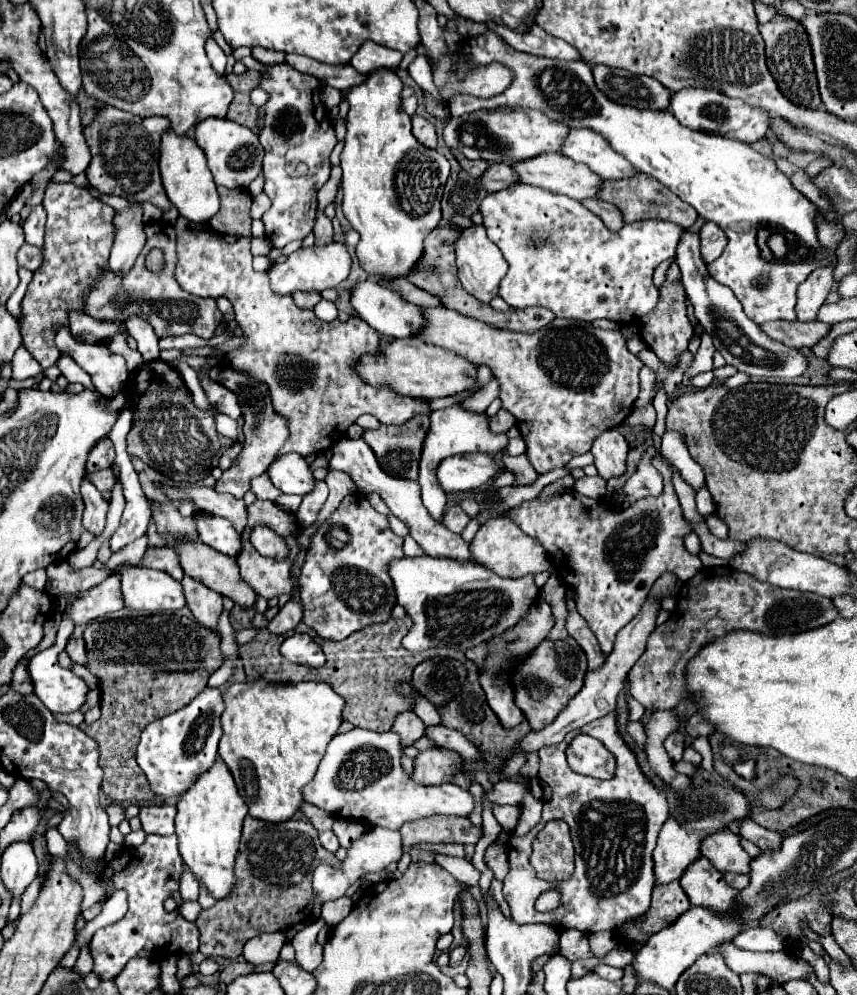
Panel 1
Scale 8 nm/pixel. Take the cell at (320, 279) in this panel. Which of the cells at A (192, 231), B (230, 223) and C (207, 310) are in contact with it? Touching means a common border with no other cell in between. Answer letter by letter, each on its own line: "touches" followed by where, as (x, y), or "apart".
A: touches (272, 288)
B: apart
C: apart

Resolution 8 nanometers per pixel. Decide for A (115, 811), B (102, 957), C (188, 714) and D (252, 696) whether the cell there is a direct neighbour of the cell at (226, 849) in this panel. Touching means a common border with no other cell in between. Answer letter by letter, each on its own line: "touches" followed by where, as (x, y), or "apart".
A: apart
B: touches (178, 848)
C: touches (196, 780)
D: touches (235, 784)

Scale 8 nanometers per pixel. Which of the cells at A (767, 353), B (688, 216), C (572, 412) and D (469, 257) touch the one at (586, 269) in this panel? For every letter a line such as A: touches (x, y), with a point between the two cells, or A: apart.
A: touches (678, 243)
B: touches (658, 219)
C: touches (574, 318)
D: touches (501, 254)

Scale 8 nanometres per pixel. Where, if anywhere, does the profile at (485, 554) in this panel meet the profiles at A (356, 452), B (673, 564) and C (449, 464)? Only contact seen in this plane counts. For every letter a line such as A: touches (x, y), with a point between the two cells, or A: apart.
A: touches (468, 549)
B: touches (533, 538)
C: apart

